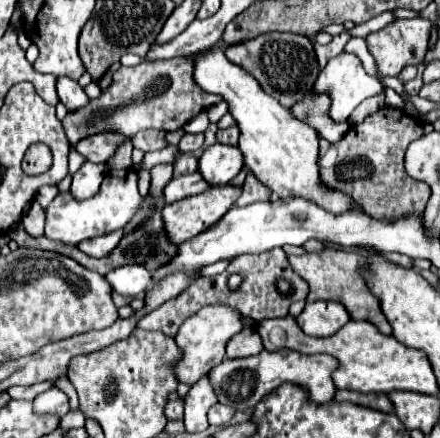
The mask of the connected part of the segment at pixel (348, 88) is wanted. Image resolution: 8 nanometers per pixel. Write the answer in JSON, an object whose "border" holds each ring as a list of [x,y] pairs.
{"border":[[[337,55],[333,57],[327,67],[319,73],[319,79],[315,83],[315,95],[329,95],[331,97],[331,107],[329,107],[329,117],[335,121],[335,123],[345,123],[351,115],[351,111],[367,97],[371,95],[379,95],[383,91],[383,85],[367,75],[367,71],[363,69],[361,61],[357,55]]]}

